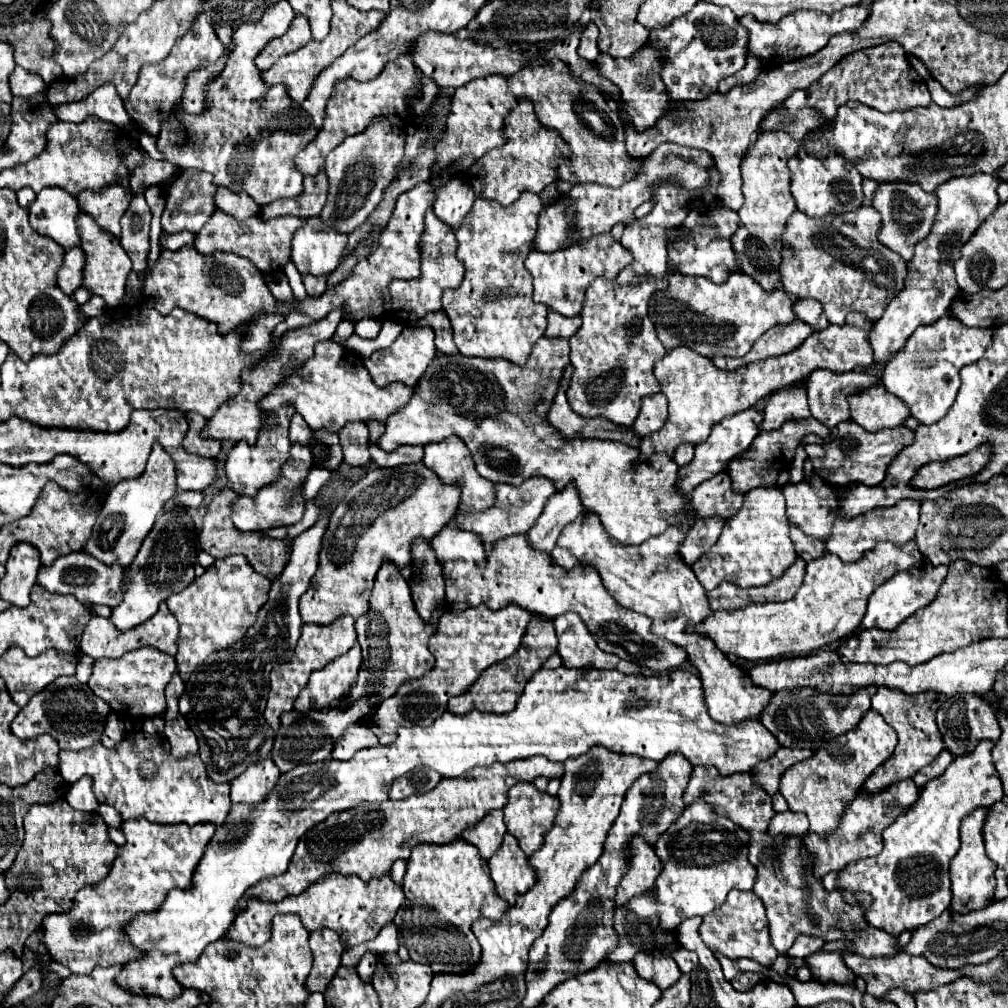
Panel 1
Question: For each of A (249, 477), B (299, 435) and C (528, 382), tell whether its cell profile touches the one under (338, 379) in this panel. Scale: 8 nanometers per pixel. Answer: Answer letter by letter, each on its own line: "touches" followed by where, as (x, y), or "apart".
A: touches (281, 407)
B: touches (304, 420)
C: touches (401, 407)

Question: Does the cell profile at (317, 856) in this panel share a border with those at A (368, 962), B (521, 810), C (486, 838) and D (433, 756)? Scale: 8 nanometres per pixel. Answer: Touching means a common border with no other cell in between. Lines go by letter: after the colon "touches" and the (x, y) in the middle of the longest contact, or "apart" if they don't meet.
A: apart
B: touches (511, 787)
C: touches (479, 819)
D: touches (298, 842)

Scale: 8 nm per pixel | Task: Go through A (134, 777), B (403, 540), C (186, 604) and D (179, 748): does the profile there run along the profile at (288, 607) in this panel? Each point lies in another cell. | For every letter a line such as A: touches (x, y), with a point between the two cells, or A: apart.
A: touches (207, 773)
B: touches (316, 568)
C: touches (239, 637)
D: touches (186, 718)

